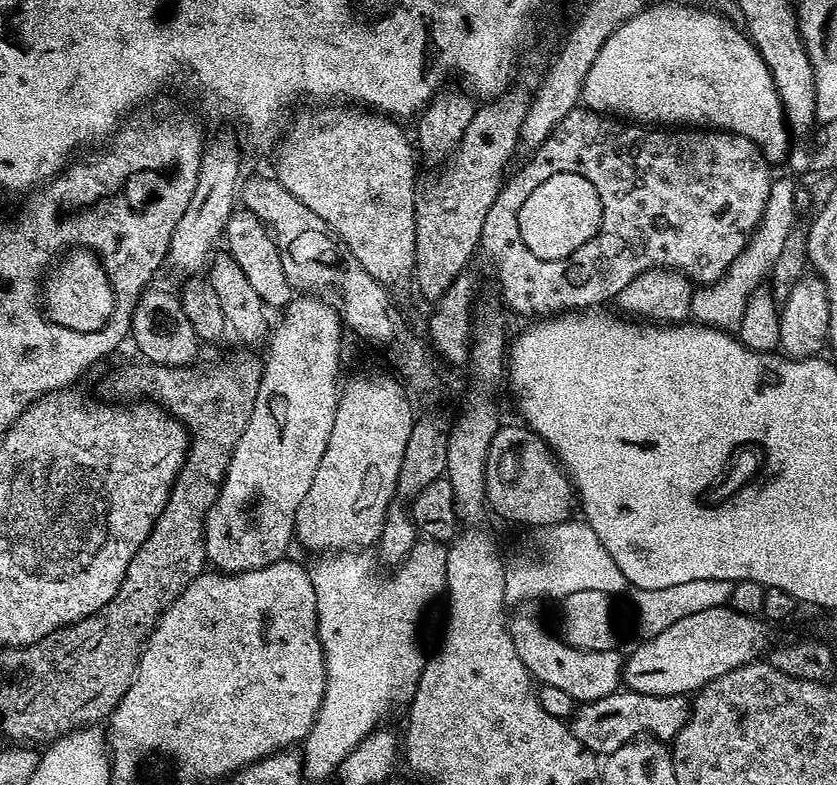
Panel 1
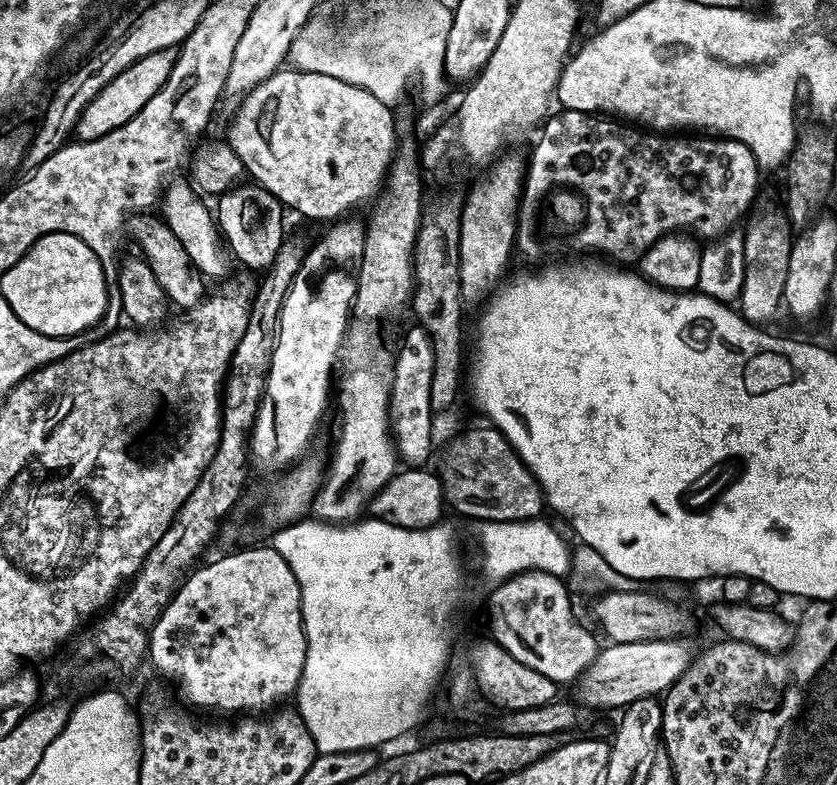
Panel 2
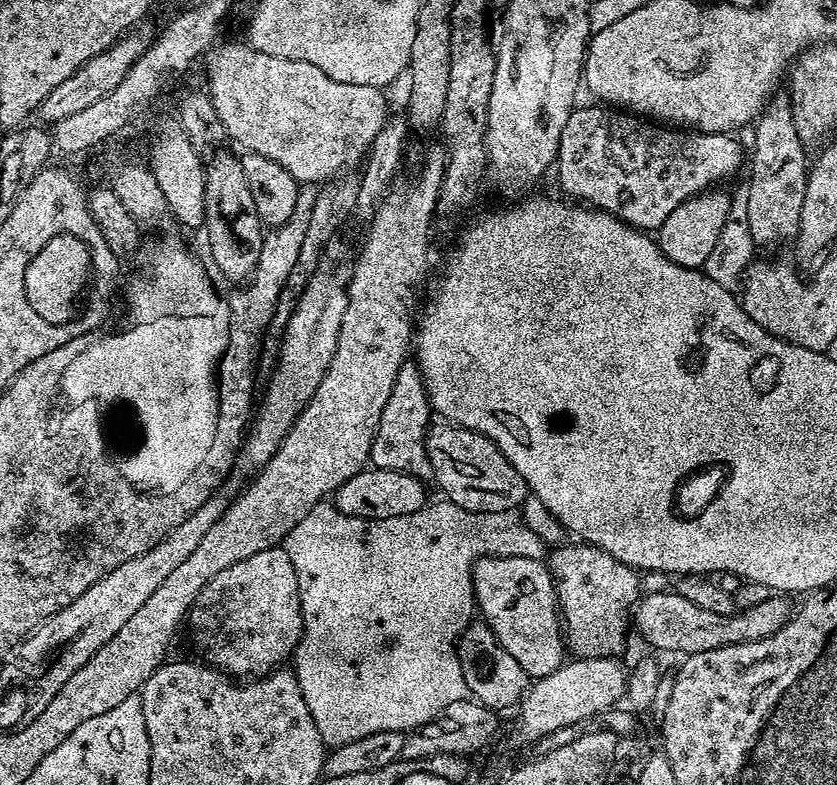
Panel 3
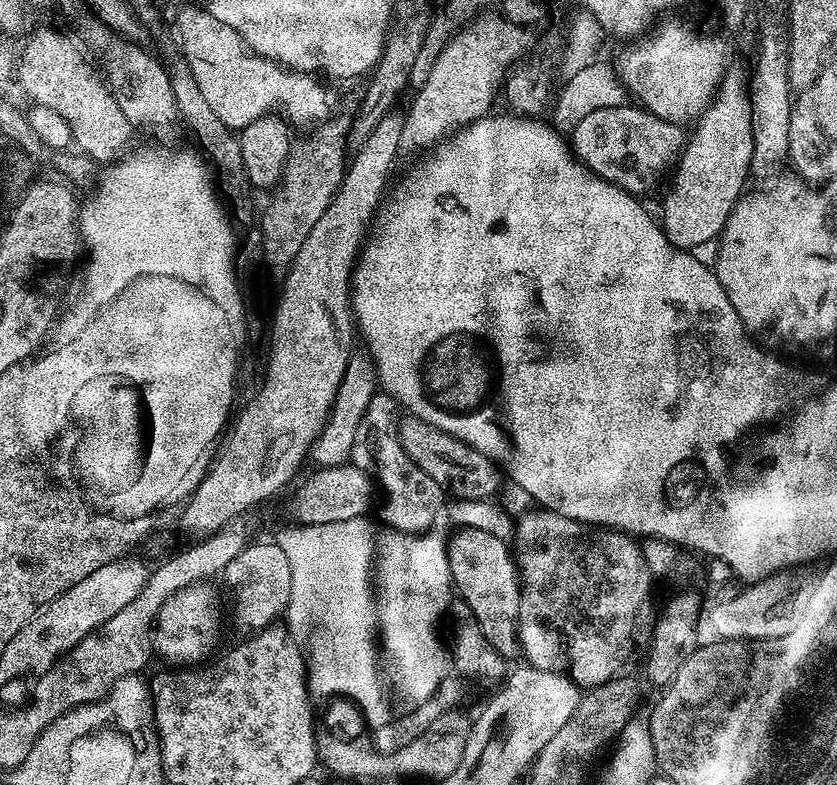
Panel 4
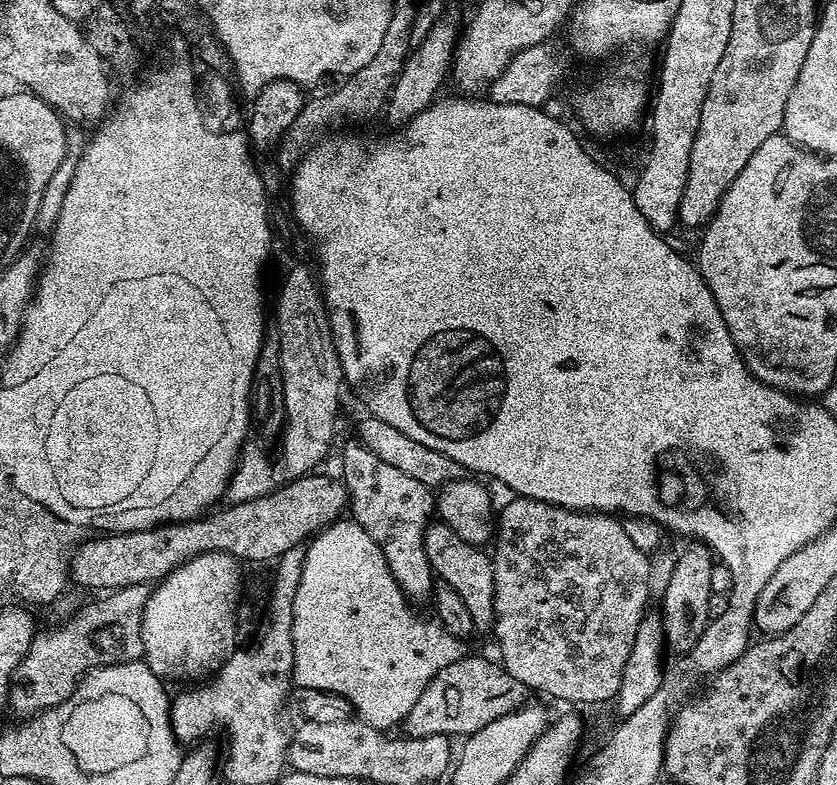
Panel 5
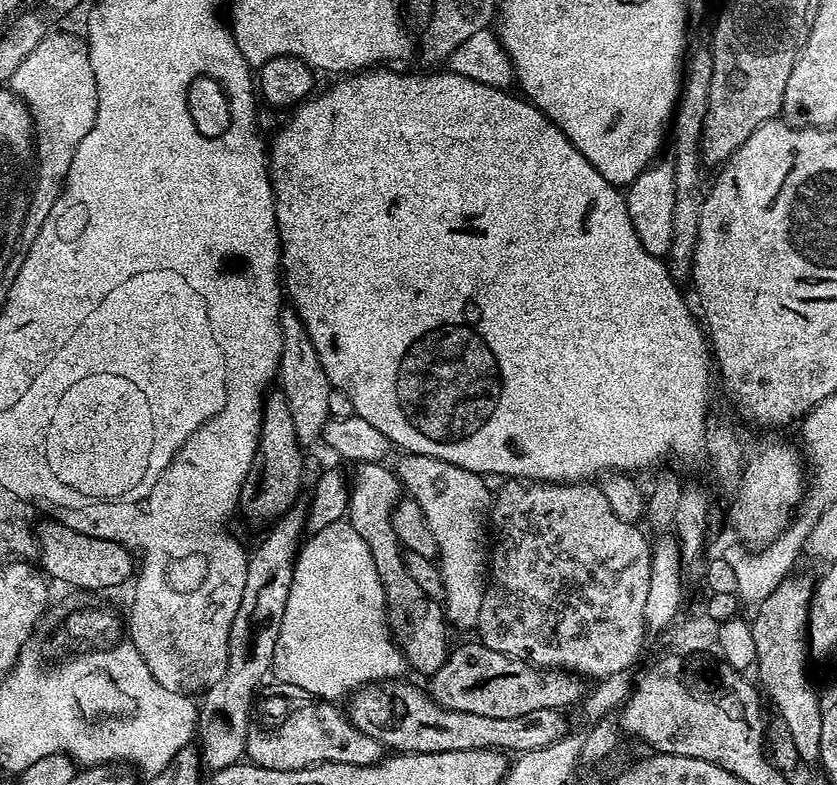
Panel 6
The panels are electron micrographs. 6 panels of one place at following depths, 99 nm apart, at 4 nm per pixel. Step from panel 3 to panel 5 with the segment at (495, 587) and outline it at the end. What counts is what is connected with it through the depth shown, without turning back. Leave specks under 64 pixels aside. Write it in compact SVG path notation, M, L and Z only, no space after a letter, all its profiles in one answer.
M432 522L424 529L424 549L433 573L449 583L462 596L477 633L492 631L492 591L494 574L489 553L483 547L464 541L450 525Z

